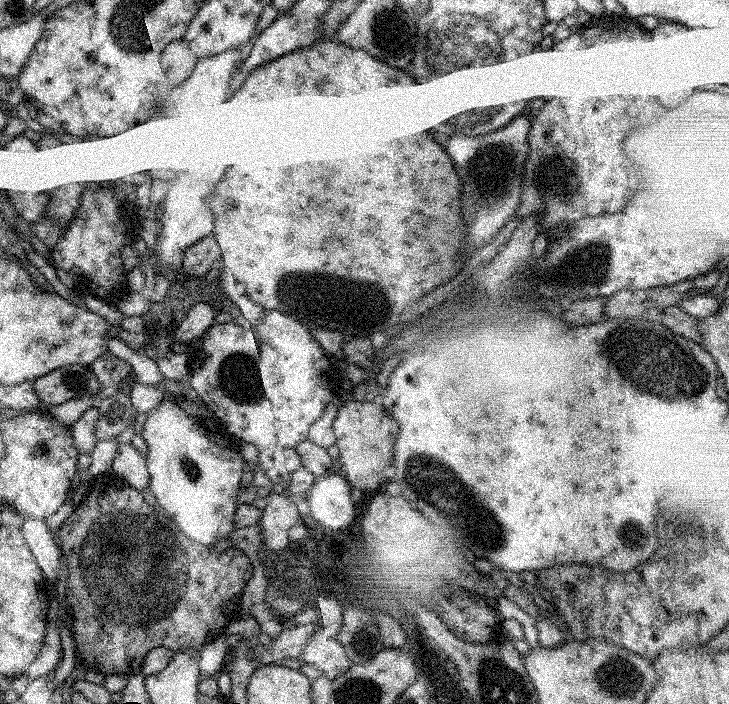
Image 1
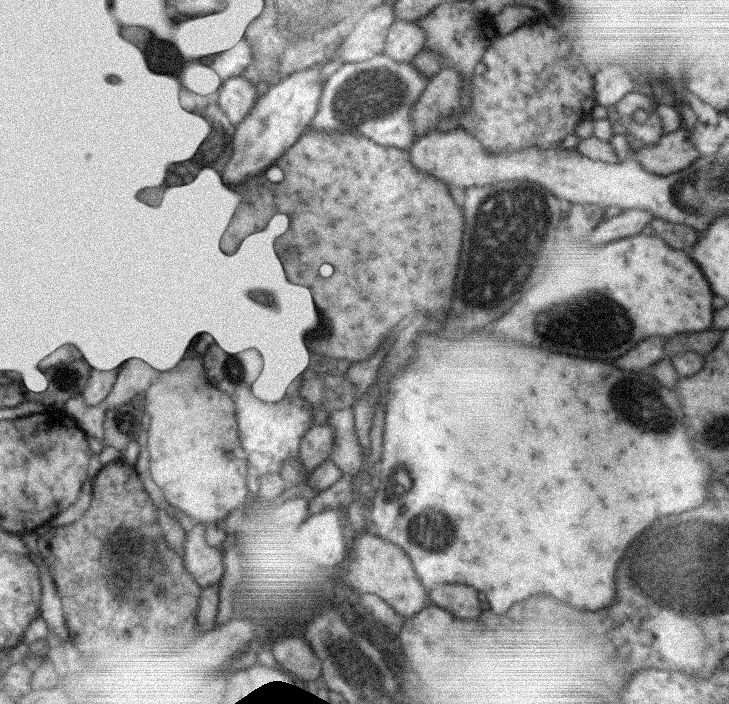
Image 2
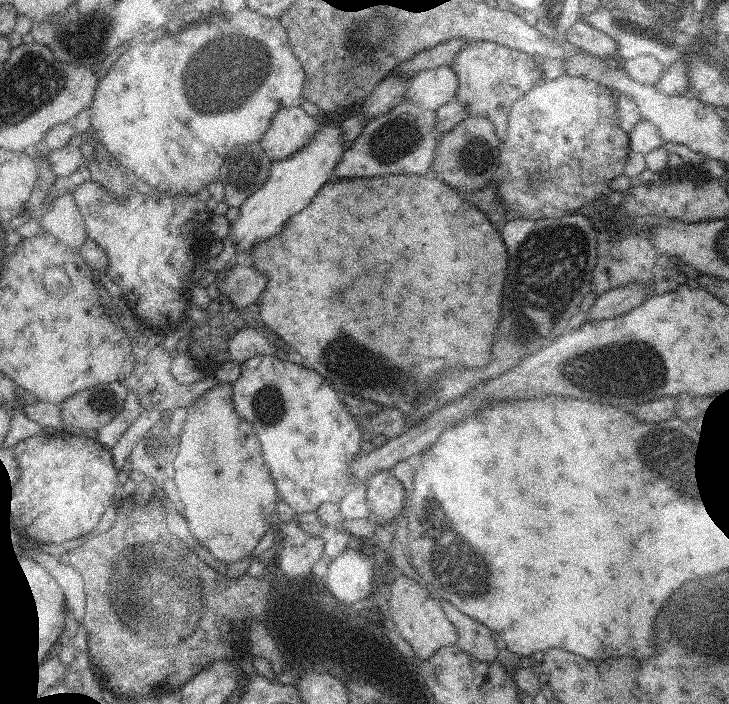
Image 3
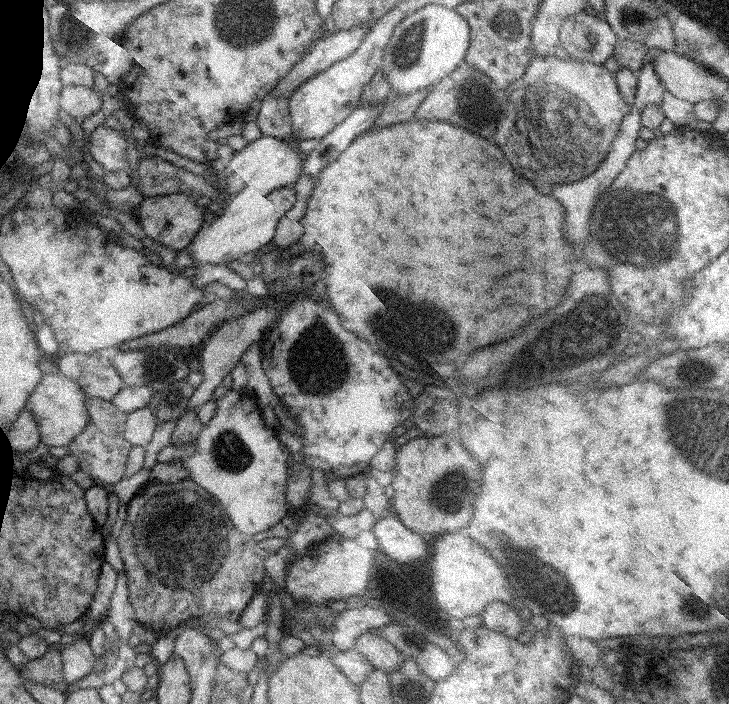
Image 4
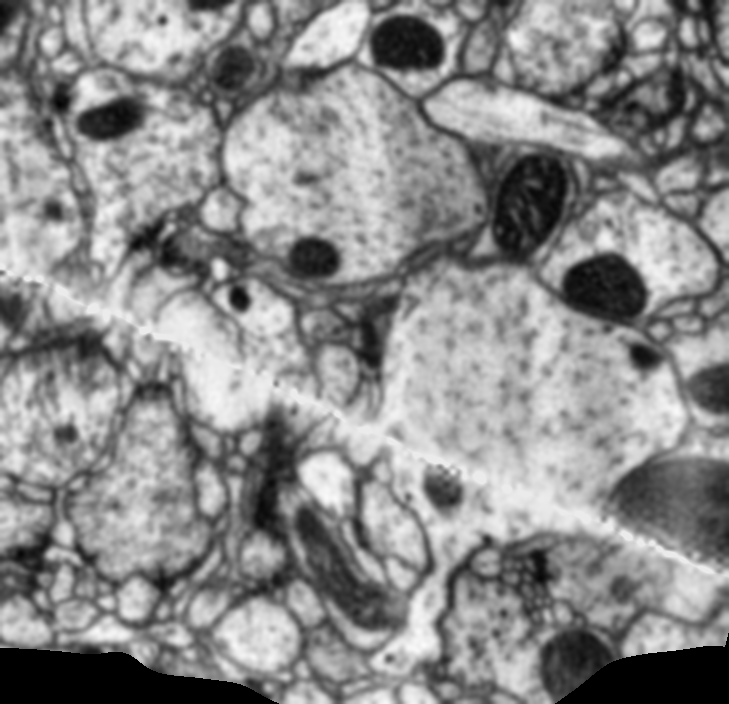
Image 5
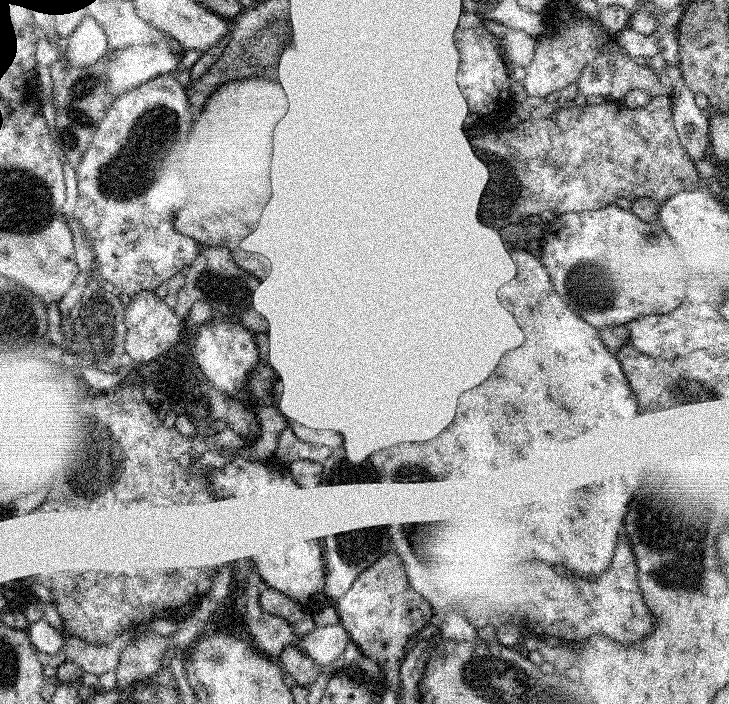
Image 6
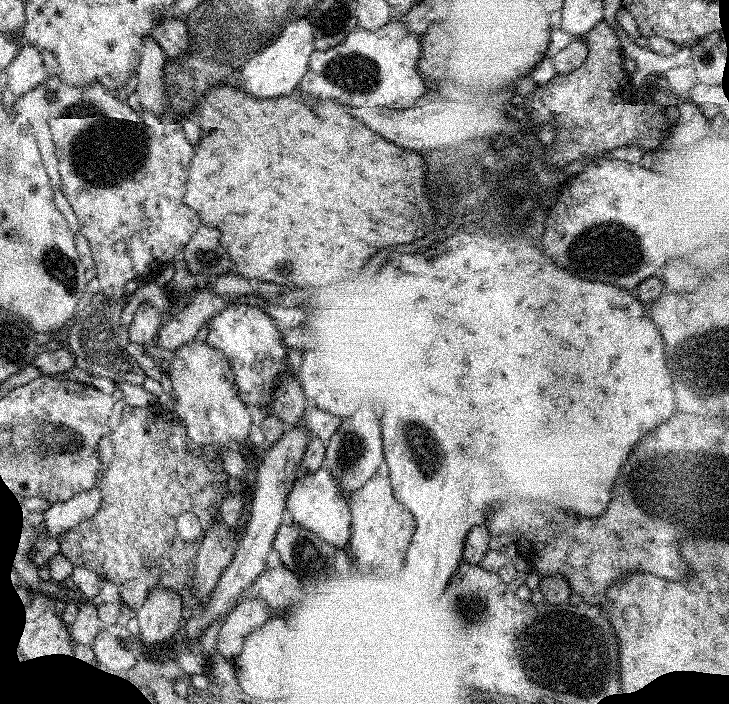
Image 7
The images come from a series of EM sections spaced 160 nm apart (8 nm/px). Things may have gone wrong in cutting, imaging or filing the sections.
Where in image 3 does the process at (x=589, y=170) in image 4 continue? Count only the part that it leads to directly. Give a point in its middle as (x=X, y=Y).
(x=564, y=146)

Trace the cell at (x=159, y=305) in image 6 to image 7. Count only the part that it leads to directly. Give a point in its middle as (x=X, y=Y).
(x=147, y=323)

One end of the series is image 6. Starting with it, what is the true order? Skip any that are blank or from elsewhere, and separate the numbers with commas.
6, 7, 5, 2, 3, 1, 4

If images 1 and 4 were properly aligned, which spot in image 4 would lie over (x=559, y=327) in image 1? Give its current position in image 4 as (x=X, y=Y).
(x=618, y=377)

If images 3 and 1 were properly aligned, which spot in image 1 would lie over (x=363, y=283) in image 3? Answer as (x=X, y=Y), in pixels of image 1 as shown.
(x=307, y=215)

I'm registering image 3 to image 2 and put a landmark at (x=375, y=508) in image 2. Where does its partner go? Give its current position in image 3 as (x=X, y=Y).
(x=400, y=543)

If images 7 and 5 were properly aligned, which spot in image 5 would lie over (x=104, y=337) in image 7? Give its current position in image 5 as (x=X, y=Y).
(x=94, y=281)

